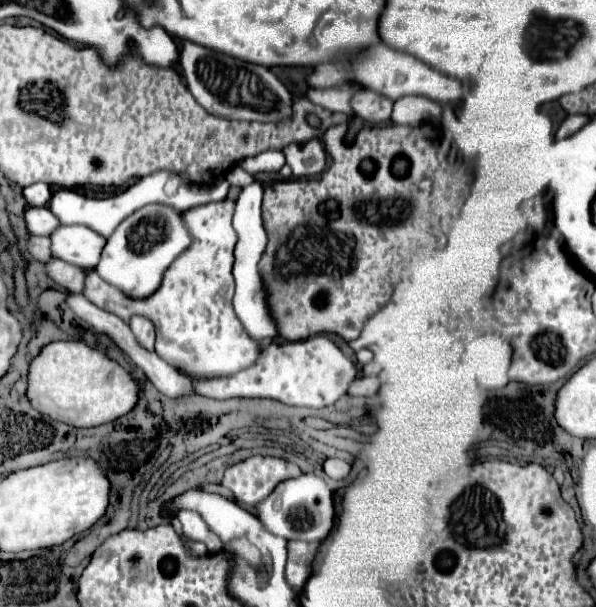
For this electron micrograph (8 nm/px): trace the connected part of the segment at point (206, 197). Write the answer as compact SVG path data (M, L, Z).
M157 170L157 172L141 178L139 182L135 182L125 192L121 192L117 196L111 196L111 198L103 198L103 200L85 198L85 196L79 196L79 194L75 194L71 190L51 188L51 186L41 184L41 182L23 188L23 196L27 198L29 206L45 206L45 208L49 208L61 220L61 224L83 224L83 226L89 226L91 230L95 230L97 234L109 238L113 234L113 230L127 216L131 216L135 210L139 210L139 208L143 208L147 204L153 204L153 202L169 204L169 206L177 208L179 212L185 212L185 210L189 210L193 206L199 206L199 204L209 204L209 202L215 202L215 200L223 200L227 196L227 190L229 190L227 178L223 178L221 182L213 182L213 184L203 186L203 184L193 184L187 176L172 173L169 170Z

